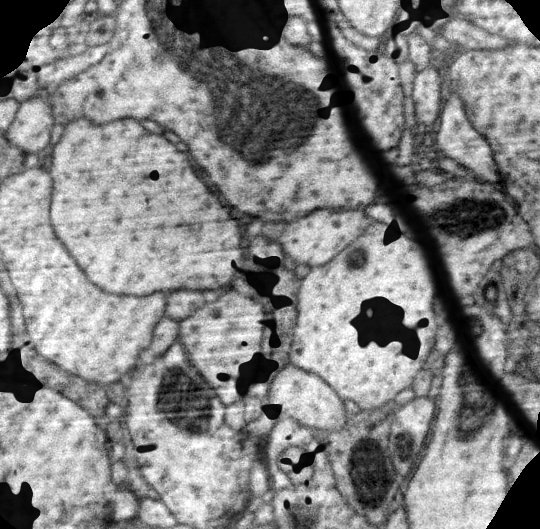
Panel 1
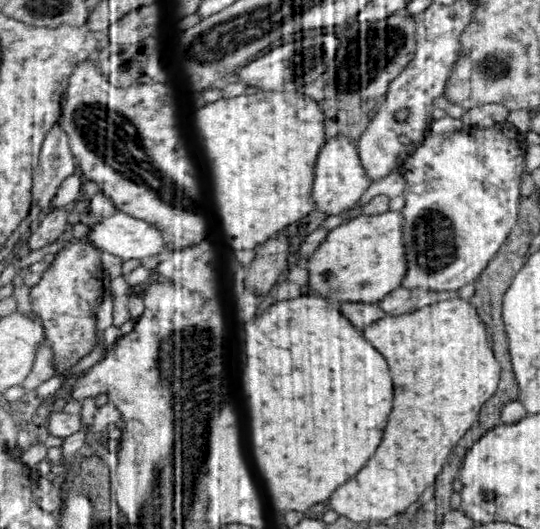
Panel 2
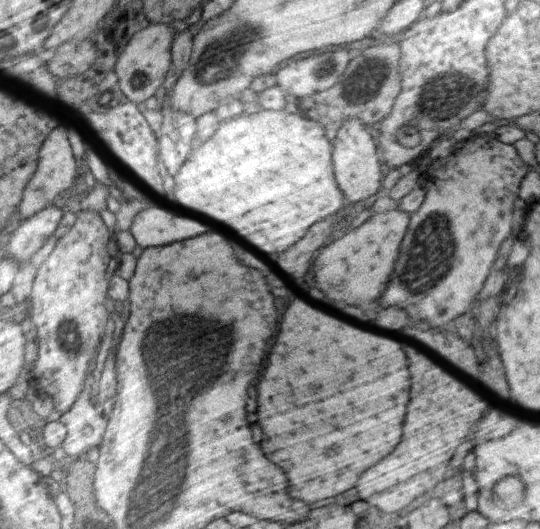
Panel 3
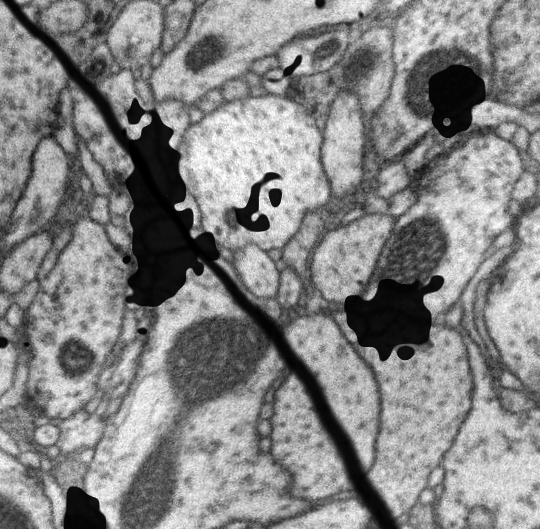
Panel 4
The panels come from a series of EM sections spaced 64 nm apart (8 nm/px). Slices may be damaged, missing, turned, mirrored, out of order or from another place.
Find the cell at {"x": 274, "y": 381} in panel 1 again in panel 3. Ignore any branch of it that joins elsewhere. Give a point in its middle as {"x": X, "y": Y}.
{"x": 358, "y": 170}

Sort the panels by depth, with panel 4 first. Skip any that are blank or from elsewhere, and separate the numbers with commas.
4, 3, 1, 2

